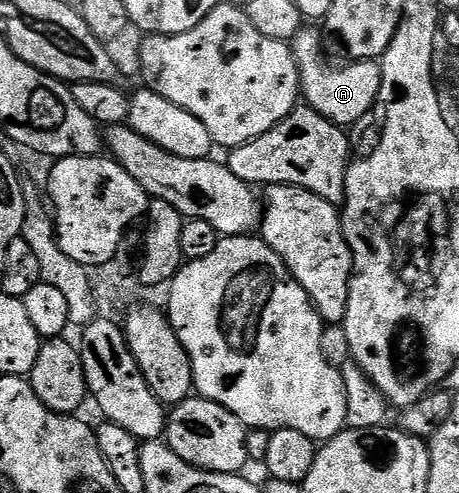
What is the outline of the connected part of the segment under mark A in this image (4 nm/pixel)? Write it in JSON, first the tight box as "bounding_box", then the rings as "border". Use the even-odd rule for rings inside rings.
{"bounding_box":[292,30,381,126],"border":[[[306,30],[299,32],[292,44],[294,61],[298,64],[298,79],[304,82],[305,103],[336,125],[353,126],[357,124],[370,113],[371,106],[376,102],[376,94],[380,94],[381,63],[374,60],[355,60],[343,63],[343,68],[314,68],[310,72],[308,32]]]}

